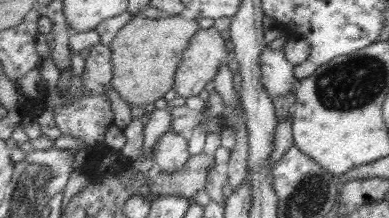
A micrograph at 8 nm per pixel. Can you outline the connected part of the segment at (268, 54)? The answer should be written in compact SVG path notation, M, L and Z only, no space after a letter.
M263 47L261 51L261 82L267 90L267 93L273 97L279 95L289 95L297 86L295 74L295 64L291 64L283 55L282 50Z

